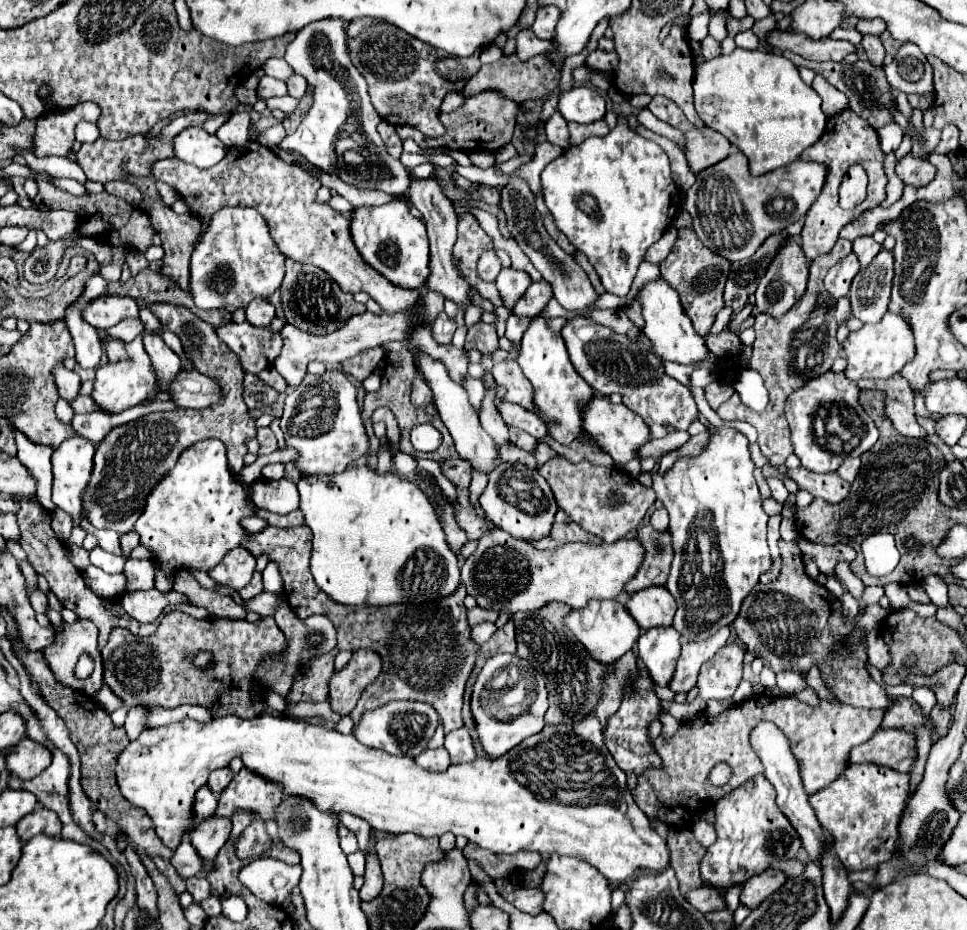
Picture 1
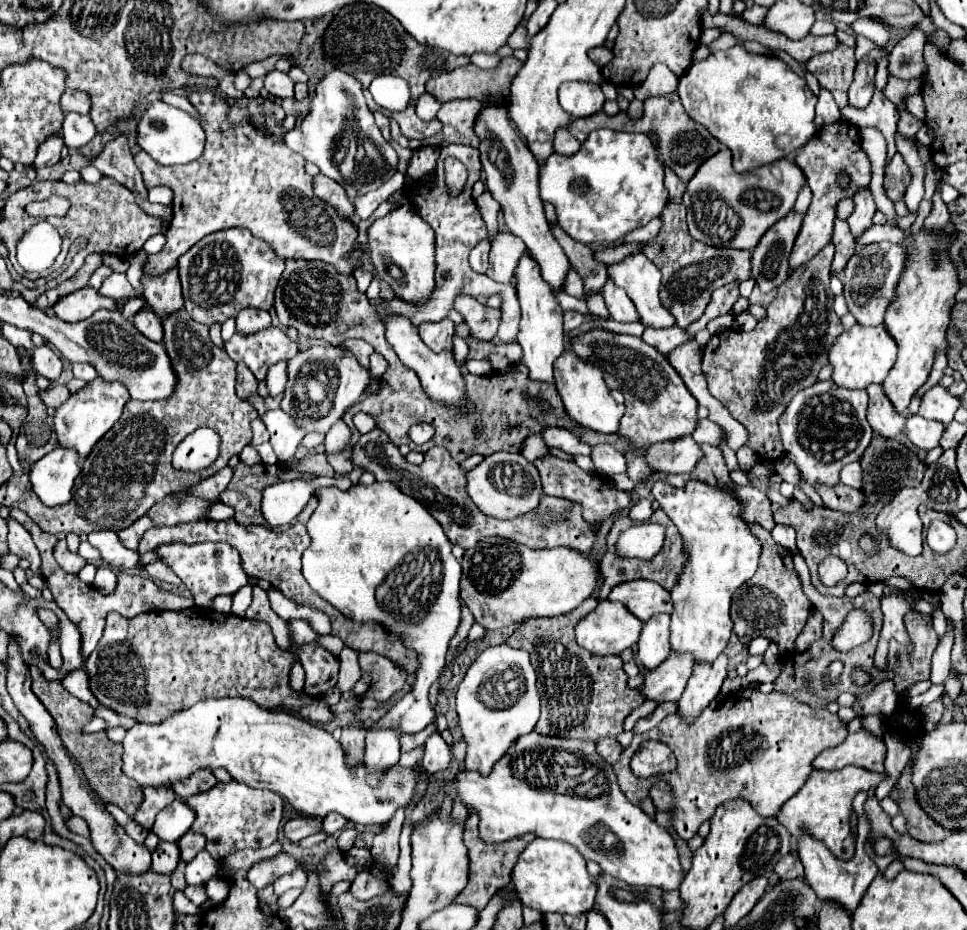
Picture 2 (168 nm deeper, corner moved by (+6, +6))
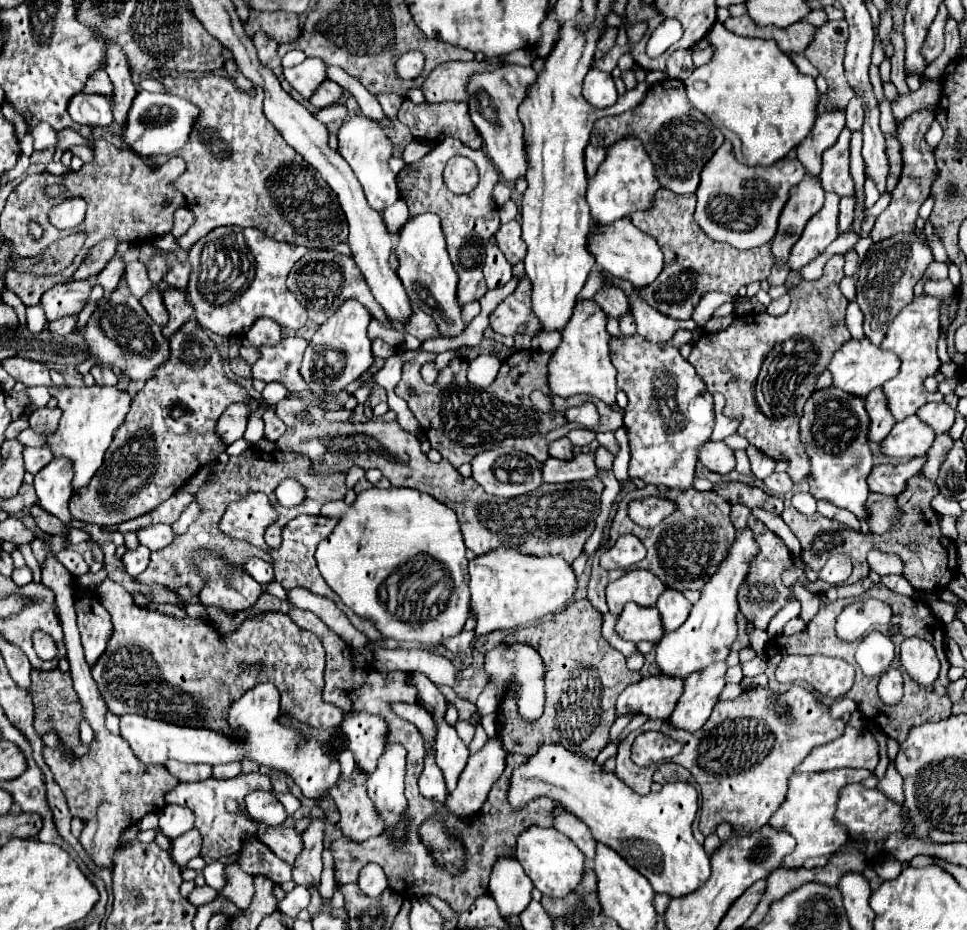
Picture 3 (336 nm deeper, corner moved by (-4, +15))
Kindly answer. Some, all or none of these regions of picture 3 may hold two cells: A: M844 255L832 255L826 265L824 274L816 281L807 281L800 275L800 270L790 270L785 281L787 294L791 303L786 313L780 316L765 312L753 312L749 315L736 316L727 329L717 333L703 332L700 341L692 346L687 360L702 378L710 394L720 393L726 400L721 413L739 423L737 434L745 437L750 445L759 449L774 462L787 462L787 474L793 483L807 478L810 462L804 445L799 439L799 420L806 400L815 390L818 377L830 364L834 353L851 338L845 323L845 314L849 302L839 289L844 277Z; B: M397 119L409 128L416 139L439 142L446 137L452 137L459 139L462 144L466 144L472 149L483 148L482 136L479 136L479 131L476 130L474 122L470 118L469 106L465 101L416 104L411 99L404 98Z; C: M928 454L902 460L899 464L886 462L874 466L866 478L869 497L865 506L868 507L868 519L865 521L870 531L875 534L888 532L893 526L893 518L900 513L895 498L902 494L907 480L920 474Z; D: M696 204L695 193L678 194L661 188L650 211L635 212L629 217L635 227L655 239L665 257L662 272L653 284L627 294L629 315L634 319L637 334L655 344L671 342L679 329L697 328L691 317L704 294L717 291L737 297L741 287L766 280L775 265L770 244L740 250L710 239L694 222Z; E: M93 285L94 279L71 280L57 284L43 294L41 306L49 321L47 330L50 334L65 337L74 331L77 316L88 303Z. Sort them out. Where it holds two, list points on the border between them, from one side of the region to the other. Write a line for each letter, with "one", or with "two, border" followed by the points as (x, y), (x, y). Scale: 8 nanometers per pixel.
A: one
B: one
C: two, border (869, 492), (881, 492), (884, 495), (895, 497)
D: two, border (639, 290), (639, 296), (663, 314), (677, 319), (690, 318)
E: two, border (76, 318), (72, 315), (61, 316), (49, 322)

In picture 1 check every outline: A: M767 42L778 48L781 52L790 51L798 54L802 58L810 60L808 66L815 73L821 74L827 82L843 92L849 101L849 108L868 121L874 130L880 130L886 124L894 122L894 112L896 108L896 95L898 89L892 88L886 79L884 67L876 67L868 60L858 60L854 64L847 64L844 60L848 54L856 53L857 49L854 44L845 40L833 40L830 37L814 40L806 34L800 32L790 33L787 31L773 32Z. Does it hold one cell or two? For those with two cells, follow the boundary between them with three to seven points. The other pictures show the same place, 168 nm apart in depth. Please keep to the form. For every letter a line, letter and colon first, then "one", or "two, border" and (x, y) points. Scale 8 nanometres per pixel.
A: two, border (810, 61), (827, 60), (843, 61)

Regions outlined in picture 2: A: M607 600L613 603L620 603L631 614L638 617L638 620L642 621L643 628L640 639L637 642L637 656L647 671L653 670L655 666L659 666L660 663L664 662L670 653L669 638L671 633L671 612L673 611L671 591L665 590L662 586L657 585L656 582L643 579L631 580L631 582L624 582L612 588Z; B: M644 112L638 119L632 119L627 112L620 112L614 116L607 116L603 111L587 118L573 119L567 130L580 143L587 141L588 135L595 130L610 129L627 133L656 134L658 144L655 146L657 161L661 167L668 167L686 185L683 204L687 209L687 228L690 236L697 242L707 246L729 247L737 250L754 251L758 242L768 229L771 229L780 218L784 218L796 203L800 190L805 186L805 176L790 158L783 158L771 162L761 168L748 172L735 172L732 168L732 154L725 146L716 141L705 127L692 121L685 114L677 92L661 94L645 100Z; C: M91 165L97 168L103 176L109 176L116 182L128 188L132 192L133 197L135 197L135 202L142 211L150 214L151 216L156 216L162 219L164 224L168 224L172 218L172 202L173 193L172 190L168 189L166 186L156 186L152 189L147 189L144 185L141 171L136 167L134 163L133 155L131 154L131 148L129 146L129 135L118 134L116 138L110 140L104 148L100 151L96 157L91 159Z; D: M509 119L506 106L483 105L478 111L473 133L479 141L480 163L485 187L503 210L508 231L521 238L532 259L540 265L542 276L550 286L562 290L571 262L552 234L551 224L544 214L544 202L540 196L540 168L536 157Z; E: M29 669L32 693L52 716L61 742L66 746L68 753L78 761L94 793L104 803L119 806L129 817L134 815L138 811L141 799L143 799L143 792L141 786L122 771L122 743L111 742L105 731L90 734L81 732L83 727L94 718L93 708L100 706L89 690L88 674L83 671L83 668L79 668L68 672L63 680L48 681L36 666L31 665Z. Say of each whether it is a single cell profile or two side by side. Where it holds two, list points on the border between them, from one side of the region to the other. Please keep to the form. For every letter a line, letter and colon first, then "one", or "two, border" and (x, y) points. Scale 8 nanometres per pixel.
A: two, border (670, 615), (665, 612), (656, 613), (643, 623)
B: two, border (721, 145), (697, 168), (688, 182)
C: two, border (149, 189), (147, 197), (152, 202), (170, 206)
D: one
E: two, border (60, 681), (71, 693), (86, 702), (92, 709)

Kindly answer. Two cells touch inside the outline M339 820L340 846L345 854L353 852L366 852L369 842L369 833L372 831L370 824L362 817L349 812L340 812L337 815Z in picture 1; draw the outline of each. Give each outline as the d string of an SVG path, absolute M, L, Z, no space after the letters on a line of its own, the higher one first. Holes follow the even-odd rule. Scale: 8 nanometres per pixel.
M340 812L337 816L339 823L346 826L353 832L355 837L357 837L360 851L365 853L368 848L369 833L372 831L370 824L368 824L362 817L350 814L349 812Z
M341 824L339 825L339 840L345 854L349 855L360 851L357 837L346 826Z

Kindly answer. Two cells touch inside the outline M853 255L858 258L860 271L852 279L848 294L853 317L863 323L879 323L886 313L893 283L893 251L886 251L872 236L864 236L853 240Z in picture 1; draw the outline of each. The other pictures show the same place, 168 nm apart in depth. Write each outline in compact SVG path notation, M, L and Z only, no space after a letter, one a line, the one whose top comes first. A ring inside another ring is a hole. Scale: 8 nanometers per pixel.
M864 236L853 240L853 255L858 258L859 266L865 267L880 253L882 246L872 236Z
M880 250L868 266L852 279L848 294L853 317L863 323L879 323L886 313L893 283L893 251Z

